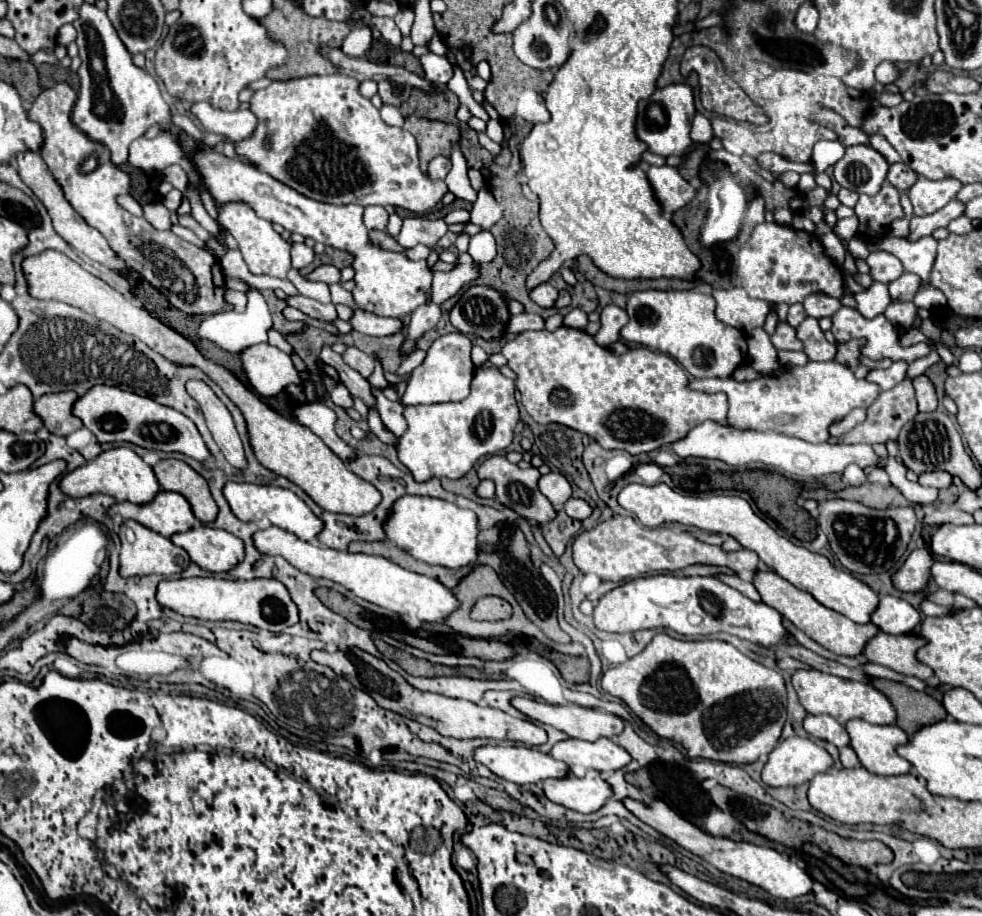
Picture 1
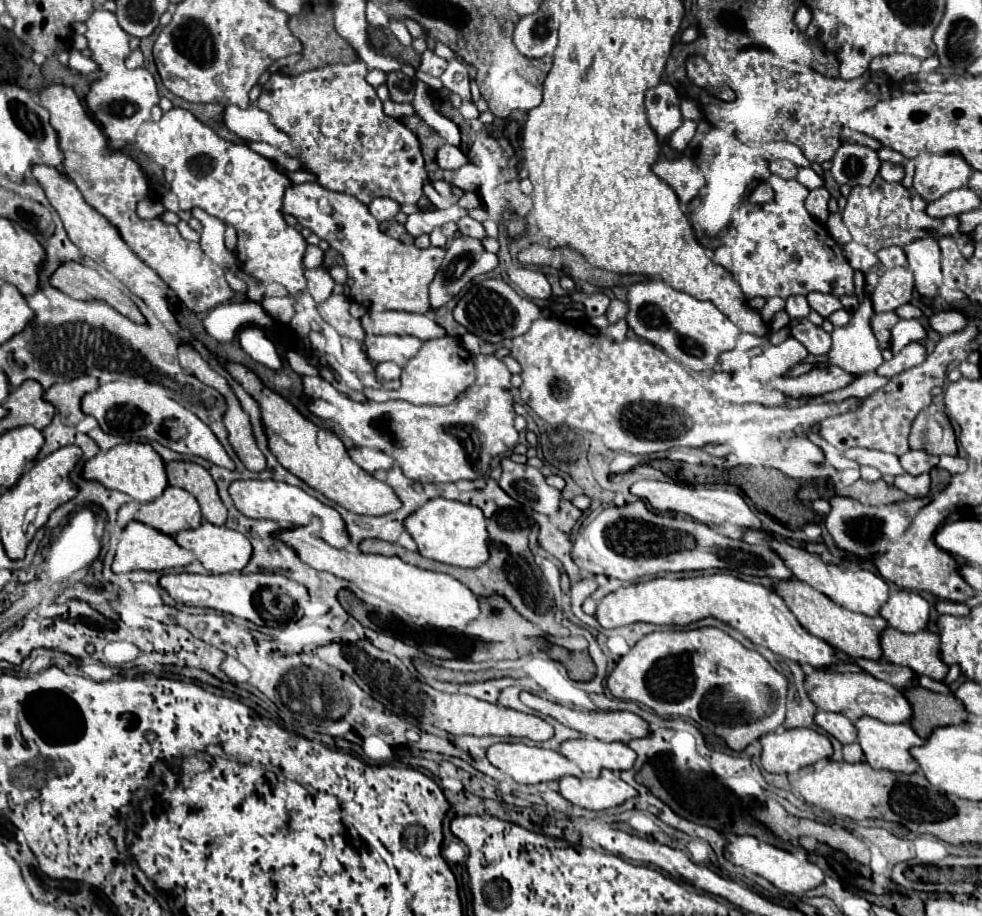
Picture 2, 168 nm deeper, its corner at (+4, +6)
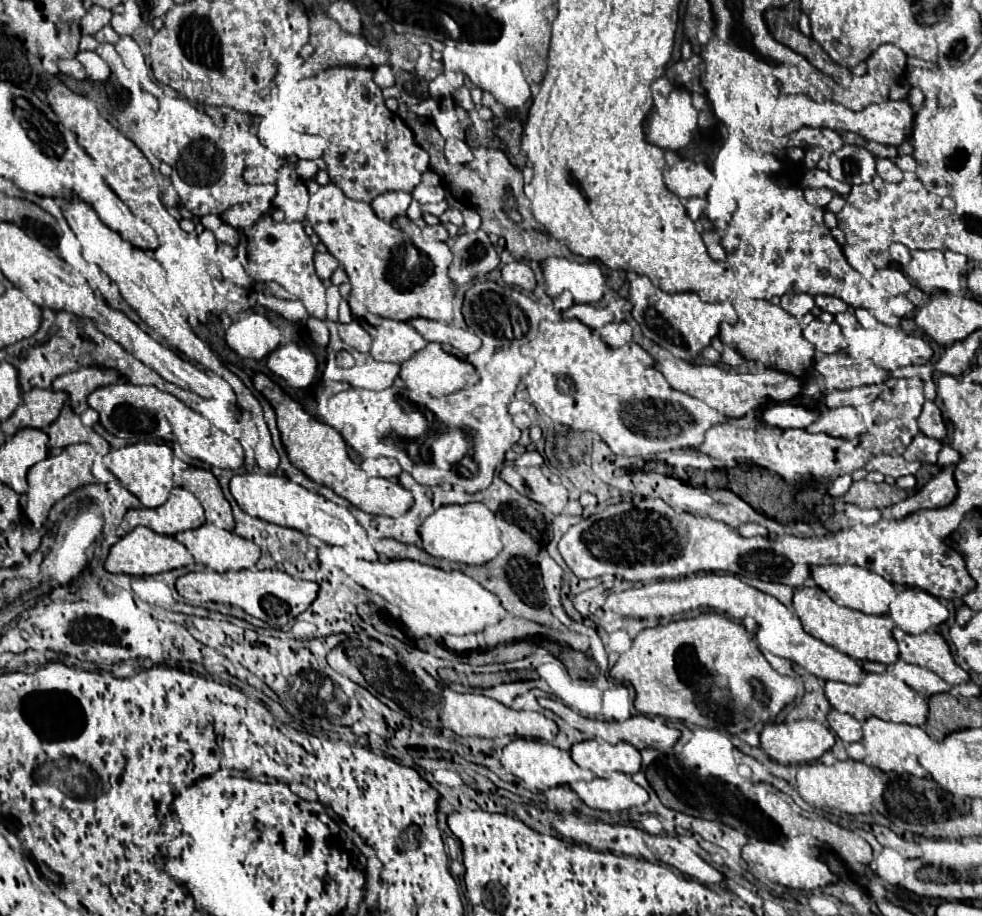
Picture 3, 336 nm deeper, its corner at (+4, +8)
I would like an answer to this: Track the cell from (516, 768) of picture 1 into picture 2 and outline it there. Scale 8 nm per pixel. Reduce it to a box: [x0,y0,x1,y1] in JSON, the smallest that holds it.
[486,742,582,784]

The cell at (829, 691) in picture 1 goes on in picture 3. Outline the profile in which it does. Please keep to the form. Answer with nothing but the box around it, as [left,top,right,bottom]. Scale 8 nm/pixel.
[826,672,928,726]

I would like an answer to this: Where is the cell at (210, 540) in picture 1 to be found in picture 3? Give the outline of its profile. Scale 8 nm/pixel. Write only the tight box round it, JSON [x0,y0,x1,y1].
[174,524,260,572]

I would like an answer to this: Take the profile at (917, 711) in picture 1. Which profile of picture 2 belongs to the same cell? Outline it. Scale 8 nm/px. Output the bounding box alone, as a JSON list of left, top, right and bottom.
[902,686,966,738]

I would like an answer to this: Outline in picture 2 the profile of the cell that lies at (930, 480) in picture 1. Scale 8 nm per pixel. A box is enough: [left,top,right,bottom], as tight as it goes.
[898,450,938,476]

